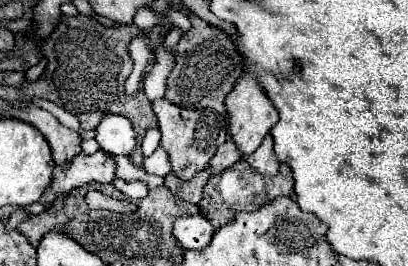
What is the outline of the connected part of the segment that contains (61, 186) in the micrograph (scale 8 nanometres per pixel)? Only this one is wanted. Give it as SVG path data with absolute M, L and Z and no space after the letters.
M98 150L92 156L76 154L76 158L66 162L66 166L54 168L54 178L52 178L52 184L46 190L46 194L40 198L40 202L24 206L24 210L28 214L40 214L46 208L50 208L58 196L62 196L78 186L84 186L90 182L108 184L114 180L114 170L116 170L116 166L104 150Z

